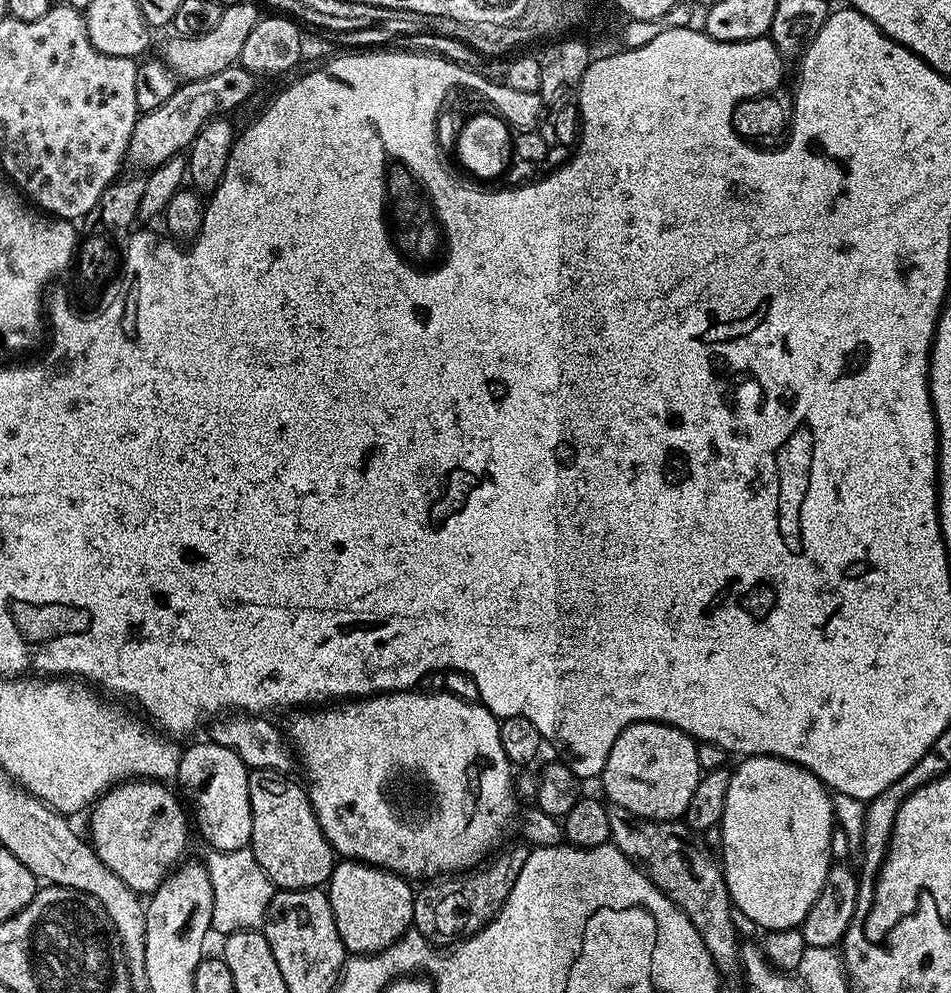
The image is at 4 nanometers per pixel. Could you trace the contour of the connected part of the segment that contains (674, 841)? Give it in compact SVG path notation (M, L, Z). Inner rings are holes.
M615 806L608 808L610 818L611 843L616 845L622 854L632 859L632 863L639 866L644 875L648 876L675 904L680 907L690 918L694 930L698 930L698 938L706 942L706 950L710 950L713 962L716 963L716 970L721 974L727 974L741 967L740 946L742 937L736 933L736 924L732 921L734 917L734 905L728 896L728 887L724 881L724 869L721 861L716 860L708 853L708 848L703 844L703 839L698 838L687 824L674 820L647 820L641 816L632 816L629 812Z

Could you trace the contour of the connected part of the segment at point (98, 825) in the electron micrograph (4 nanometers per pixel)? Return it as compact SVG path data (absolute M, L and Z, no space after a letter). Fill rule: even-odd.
M126 780L109 788L90 808L92 817L88 820L88 832L92 835L90 843L93 850L126 886L139 894L155 892L156 887L185 859L190 816L184 813L179 798L168 788L171 787L155 780Z

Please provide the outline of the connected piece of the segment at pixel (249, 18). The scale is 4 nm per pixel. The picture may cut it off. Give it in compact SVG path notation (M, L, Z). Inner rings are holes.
M232 4L229 8L227 5L221 11L218 26L214 26L210 34L202 34L198 38L173 35L172 40L164 44L162 60L181 81L210 78L210 74L218 74L239 61L242 45L246 42L246 37L250 35L250 30L254 30L254 26L260 19L262 19L262 12L259 12L252 4Z

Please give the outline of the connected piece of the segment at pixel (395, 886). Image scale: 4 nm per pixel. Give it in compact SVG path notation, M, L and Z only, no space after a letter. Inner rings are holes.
M344 858L333 867L326 891L338 934L349 953L366 956L386 950L413 927L414 888L397 872L388 872L384 868L375 868L373 864L361 864L358 860Z

